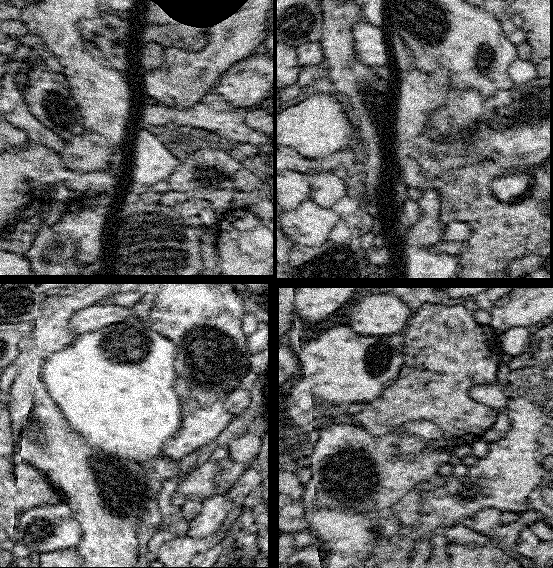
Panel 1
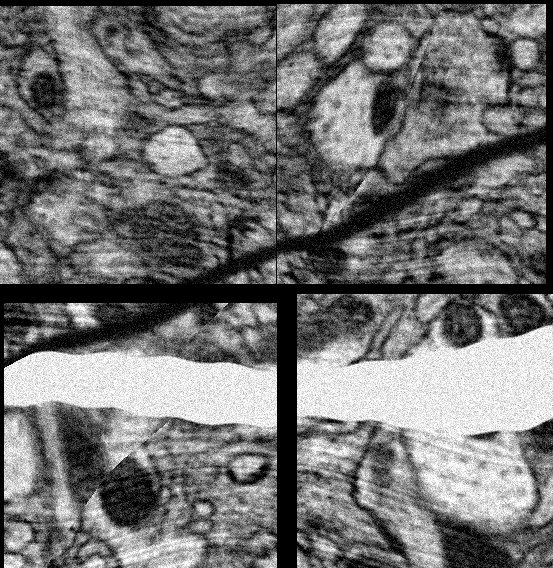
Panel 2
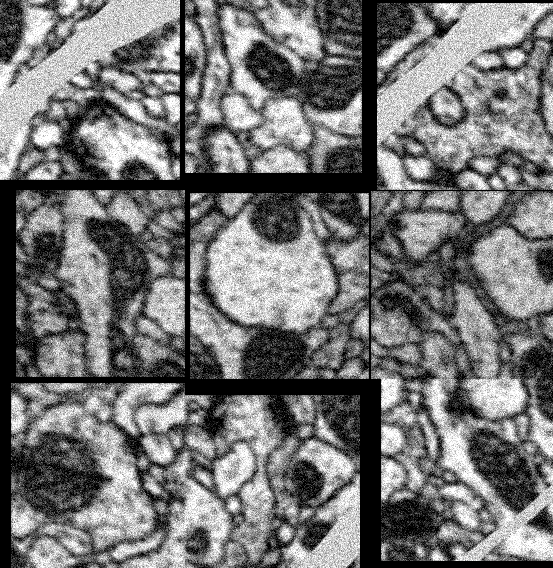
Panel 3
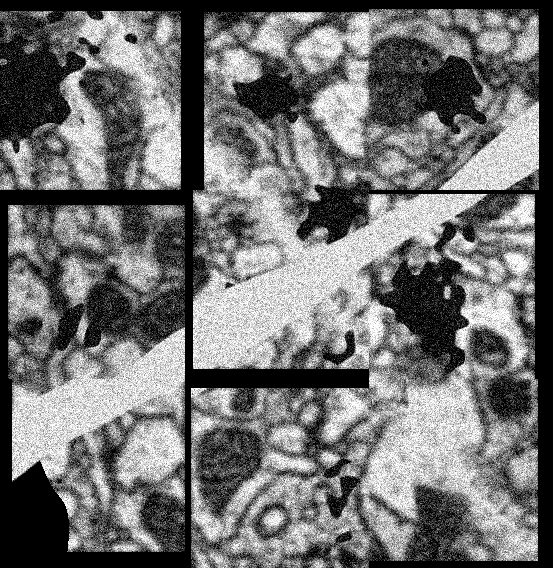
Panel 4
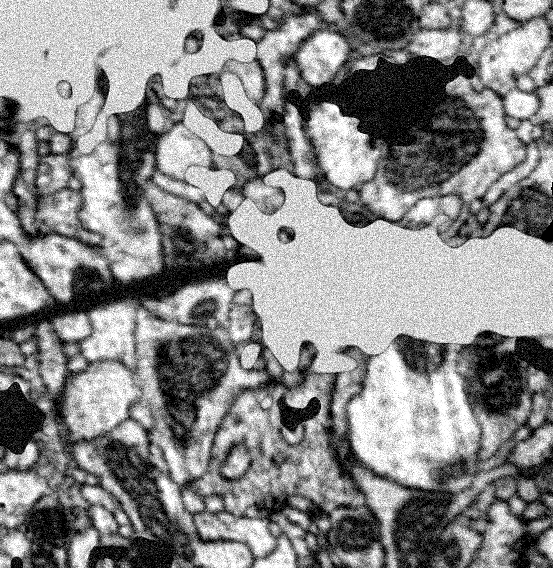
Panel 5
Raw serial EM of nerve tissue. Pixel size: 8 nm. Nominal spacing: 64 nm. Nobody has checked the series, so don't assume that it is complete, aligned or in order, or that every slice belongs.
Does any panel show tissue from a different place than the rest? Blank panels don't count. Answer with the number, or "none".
none

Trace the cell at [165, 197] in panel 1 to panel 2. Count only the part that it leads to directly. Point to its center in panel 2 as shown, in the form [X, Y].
[200, 198]

